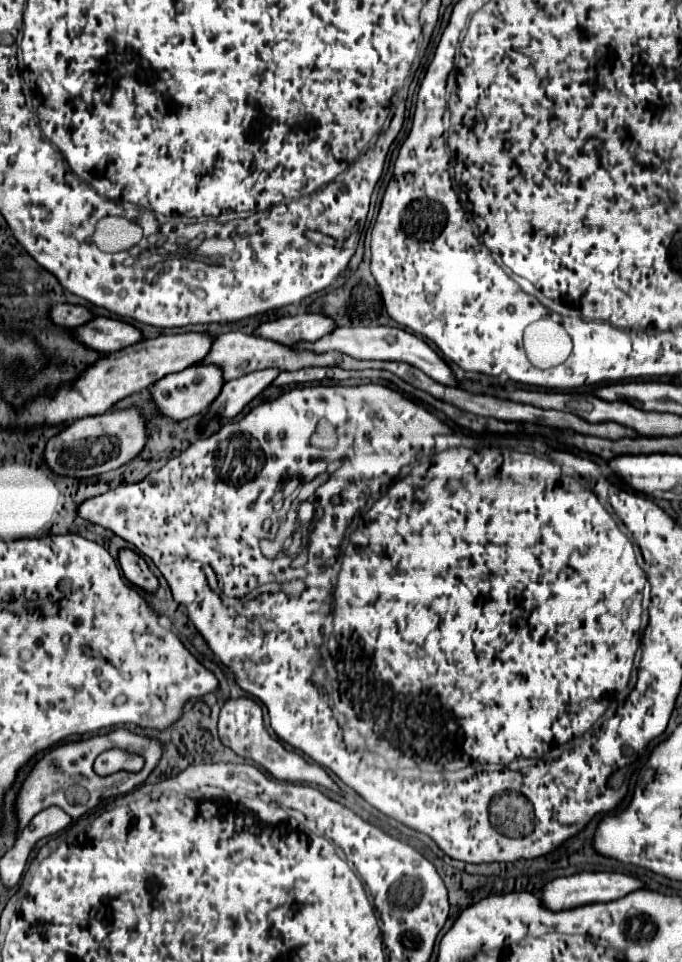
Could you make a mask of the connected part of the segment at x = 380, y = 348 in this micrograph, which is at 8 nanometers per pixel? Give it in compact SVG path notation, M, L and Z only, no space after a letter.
M339 327L333 333L325 335L323 339L315 341L315 343L297 343L293 347L299 349L311 349L311 351L343 351L345 355L351 355L355 359L383 359L383 361L403 361L409 363L417 369L421 369L425 375L429 375L431 379L435 379L441 385L447 387L459 387L459 379L455 377L455 373L451 371L451 367L447 365L447 361L443 357L439 357L435 353L435 349L421 337L403 331L403 329L393 329L393 327Z

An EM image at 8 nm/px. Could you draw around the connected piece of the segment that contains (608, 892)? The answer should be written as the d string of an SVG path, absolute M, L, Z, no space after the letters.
M577 873L571 877L561 877L555 879L551 883L545 885L545 889L541 891L541 899L545 903L545 907L553 909L553 911L561 911L561 909L573 909L573 907L581 907L581 905L589 905L589 903L599 903L599 901L613 901L619 897L629 895L631 891L639 891L643 889L645 883L631 877L631 875L623 875L623 873Z

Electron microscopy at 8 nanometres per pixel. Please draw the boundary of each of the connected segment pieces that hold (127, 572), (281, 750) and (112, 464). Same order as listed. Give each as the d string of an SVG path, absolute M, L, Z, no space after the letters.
M123 549L119 553L119 565L123 569L123 575L127 577L127 581L139 589L143 589L145 593L155 593L157 591L157 577L151 573L151 569L147 567L145 559L141 555L137 555L131 549Z
M241 697L241 699L229 699L225 701L225 705L221 707L221 715L219 715L219 723L217 723L217 729L219 729L219 739L225 747L233 749L239 757L243 759L251 759L255 761L257 765L261 765L263 769L267 769L275 779L279 781L303 781L303 783L317 783L317 785L323 785L323 787L329 787L331 791L339 791L339 787L331 781L331 777L325 773L325 769L317 763L307 763L299 753L293 753L293 751L287 751L277 739L273 739L265 727L263 727L263 721L261 721L261 707L247 699L247 697Z
M137 407L109 411L105 415L93 415L77 419L59 435L49 439L45 449L47 465L67 477L91 477L101 475L135 459L147 445L147 419Z

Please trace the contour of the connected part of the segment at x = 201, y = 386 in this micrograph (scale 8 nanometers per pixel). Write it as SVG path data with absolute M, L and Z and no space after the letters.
M193 365L185 371L167 375L165 379L157 381L151 387L151 395L153 395L153 401L155 401L157 409L163 415L167 415L175 421L181 421L181 419L187 419L187 417L193 417L193 415L199 415L199 413L207 411L207 407L213 403L213 399L217 399L217 395L221 393L223 383L225 383L225 379L221 375L221 367Z

